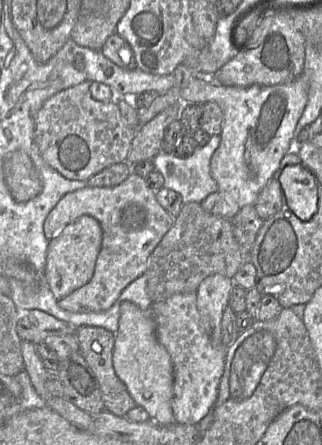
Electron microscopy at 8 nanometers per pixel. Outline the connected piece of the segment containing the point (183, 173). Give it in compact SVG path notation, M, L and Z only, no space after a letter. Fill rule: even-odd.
M213 135L204 146L197 146L187 157L178 157L161 151L152 160L164 178L164 187L180 194L184 203L201 203L218 191L218 185L210 172L212 155L220 145L221 137Z

